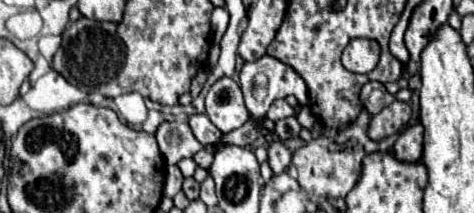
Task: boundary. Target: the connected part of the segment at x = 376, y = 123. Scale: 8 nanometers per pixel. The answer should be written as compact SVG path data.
M393 101L391 105L383 107L377 115L371 117L369 121L369 137L373 141L381 141L403 127L407 127L411 117L411 107L405 101Z

